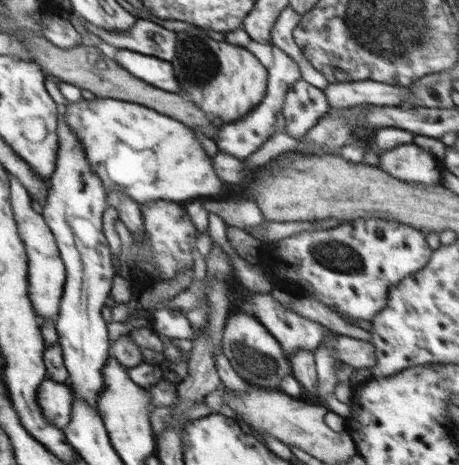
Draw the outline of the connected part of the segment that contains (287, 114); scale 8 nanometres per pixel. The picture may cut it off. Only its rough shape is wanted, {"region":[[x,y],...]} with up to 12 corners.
{"region":[[302,78],[282,108],[284,132],[302,138],[329,111]]}

